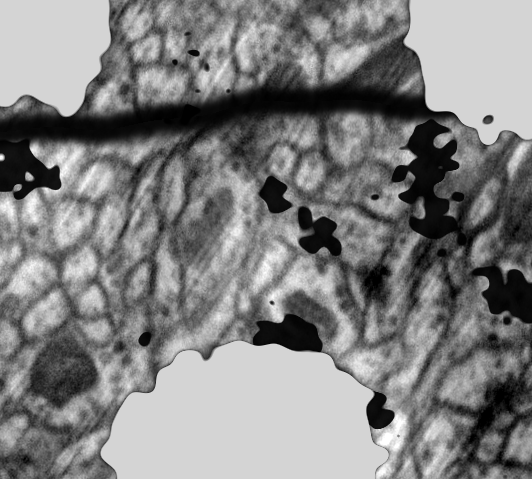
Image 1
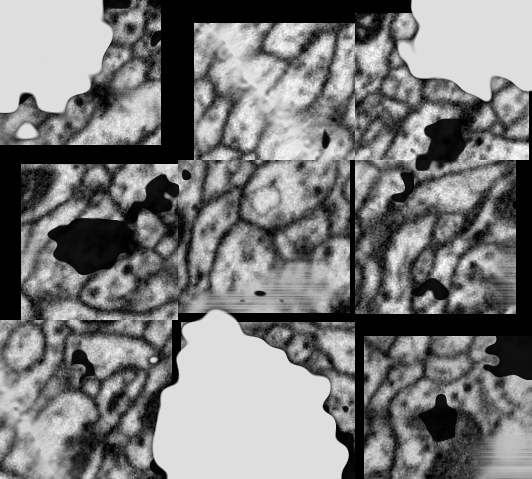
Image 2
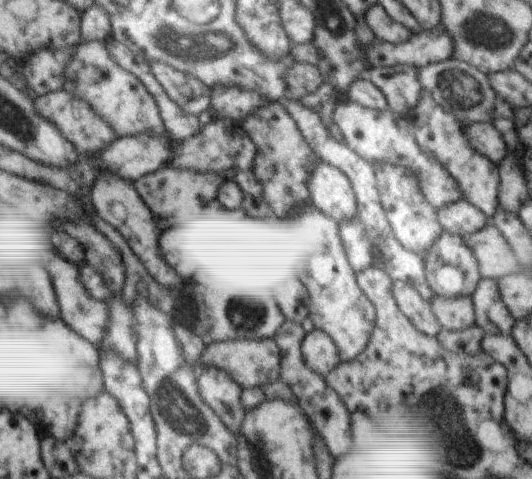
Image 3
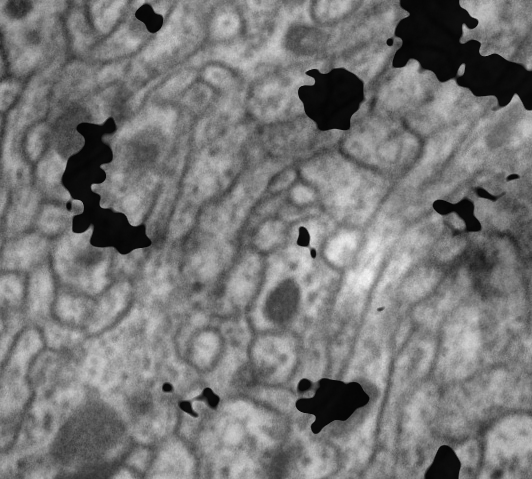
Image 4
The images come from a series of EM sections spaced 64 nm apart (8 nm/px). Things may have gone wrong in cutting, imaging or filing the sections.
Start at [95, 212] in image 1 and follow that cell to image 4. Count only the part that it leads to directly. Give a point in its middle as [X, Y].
[20, 256]

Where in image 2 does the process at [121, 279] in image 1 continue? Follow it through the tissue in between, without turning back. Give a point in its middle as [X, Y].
[326, 115]

